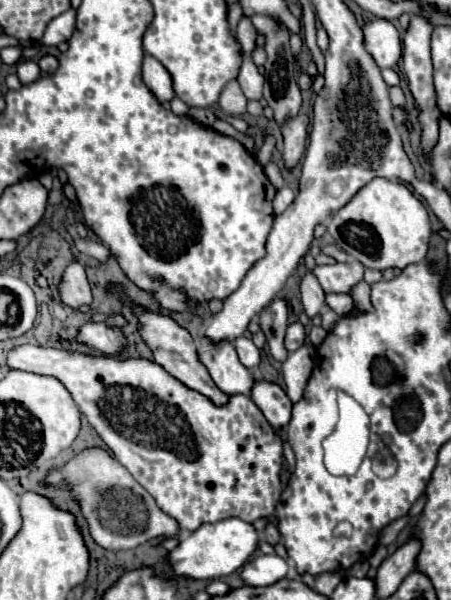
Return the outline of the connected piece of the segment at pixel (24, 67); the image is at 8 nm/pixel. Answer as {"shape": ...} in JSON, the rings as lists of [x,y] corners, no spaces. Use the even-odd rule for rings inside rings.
{"shape":[[[22,61],[18,65],[18,71],[16,73],[18,73],[18,79],[24,85],[28,85],[28,83],[32,83],[32,81],[36,81],[40,77],[40,67],[38,67],[36,61]]]}

